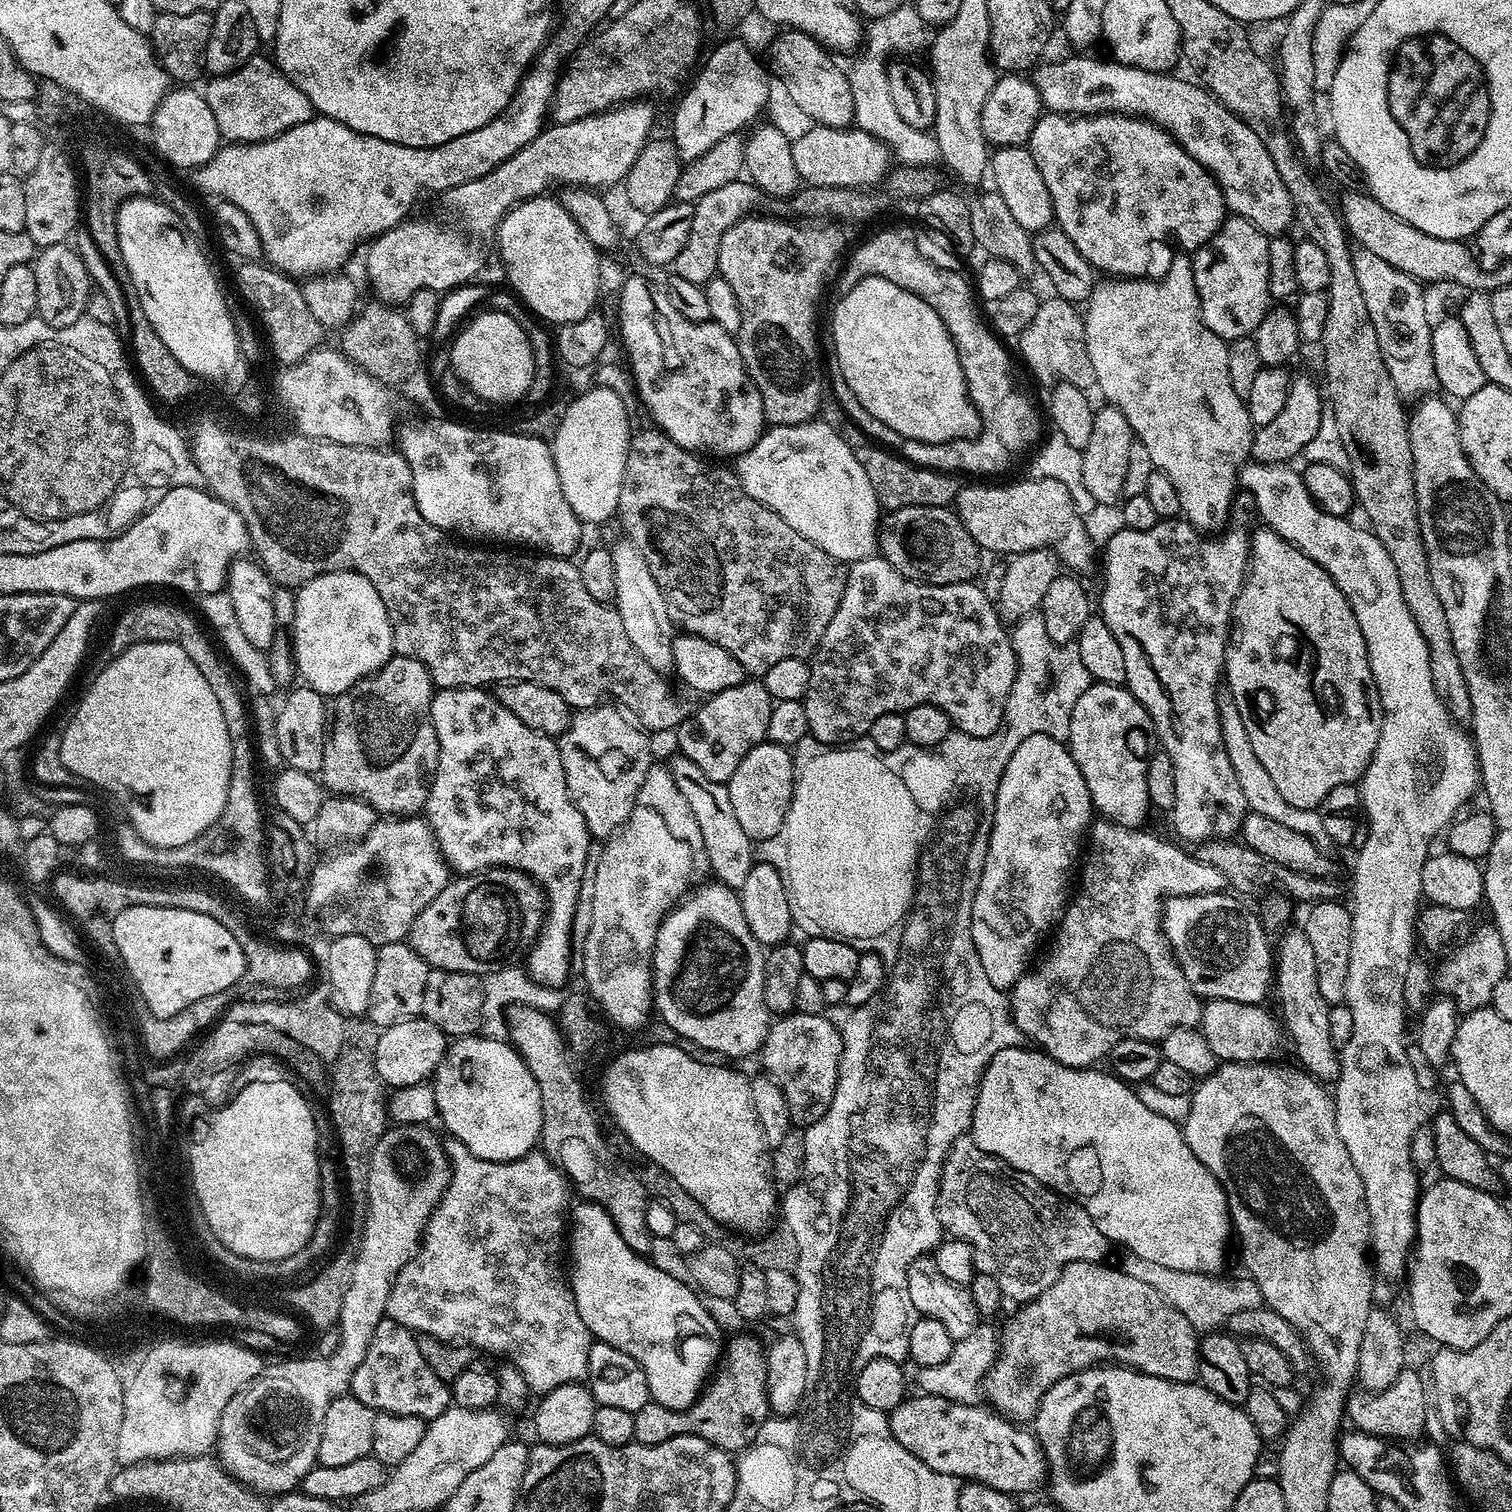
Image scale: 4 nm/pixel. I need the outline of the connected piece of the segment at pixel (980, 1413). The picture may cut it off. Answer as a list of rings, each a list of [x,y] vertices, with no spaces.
[[[916,1394],[916,1397],[905,1398],[894,1411],[888,1416],[888,1425],[910,1450],[930,1470],[938,1470],[938,1474],[950,1474],[959,1476],[961,1481],[985,1484],[994,1490],[1002,1490],[1009,1494],[1016,1492],[1032,1492],[1036,1487],[1043,1485],[1046,1480],[1046,1465],[1044,1463],[1044,1451],[1040,1449],[1035,1435],[1027,1427],[1017,1426],[991,1407],[979,1408],[979,1403],[959,1404],[953,1400],[947,1400],[941,1396],[929,1396],[927,1394]]]

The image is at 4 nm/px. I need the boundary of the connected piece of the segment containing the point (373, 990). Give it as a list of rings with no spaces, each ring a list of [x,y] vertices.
[[[382,944],[376,950],[374,982],[370,985],[370,1006],[366,1018],[383,1030],[403,1020],[411,1020],[422,1013],[426,994],[426,978],[430,969],[426,961],[412,949],[411,944]]]

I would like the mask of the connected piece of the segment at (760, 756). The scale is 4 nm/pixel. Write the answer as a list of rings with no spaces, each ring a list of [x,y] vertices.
[[[765,742],[754,746],[754,750],[750,750],[750,754],[746,754],[742,762],[738,762],[738,770],[734,770],[727,783],[728,793],[738,823],[753,842],[770,839],[778,830],[782,830],[787,811],[791,809],[795,784],[796,766],[793,753],[781,744]]]

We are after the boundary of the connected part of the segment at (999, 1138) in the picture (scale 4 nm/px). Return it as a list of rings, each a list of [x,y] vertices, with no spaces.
[[[1023,1047],[998,1050],[998,1054],[994,1054],[994,1058],[984,1068],[980,1089],[976,1095],[976,1108],[972,1111],[970,1135],[974,1143],[982,1151],[991,1152],[1011,1168],[1030,1174],[1040,1184],[1045,1184],[1060,1196],[1074,1198],[1076,1203],[1086,1210],[1086,1214],[1094,1218],[1094,1226],[1102,1230],[1104,1237],[1113,1245],[1125,1244],[1131,1255],[1146,1262],[1158,1262],[1158,1266],[1166,1266],[1166,1270],[1219,1273],[1219,1268],[1224,1264],[1224,1251],[1228,1248],[1228,1236],[1230,1240],[1234,1232],[1232,1217],[1228,1215],[1228,1199],[1214,1174],[1210,1174],[1210,1170],[1206,1170],[1206,1166],[1202,1166],[1202,1162],[1198,1162],[1198,1158],[1190,1150],[1181,1125],[1170,1118],[1162,1118],[1162,1114],[1154,1114],[1154,1110],[1146,1110],[1145,1104],[1138,1098],[1135,1087],[1119,1080],[1111,1071],[1096,1072],[1095,1067],[1068,1068],[1065,1064],[1058,1063],[1053,1056],[1045,1056],[1043,1051],[1024,1051]]]

